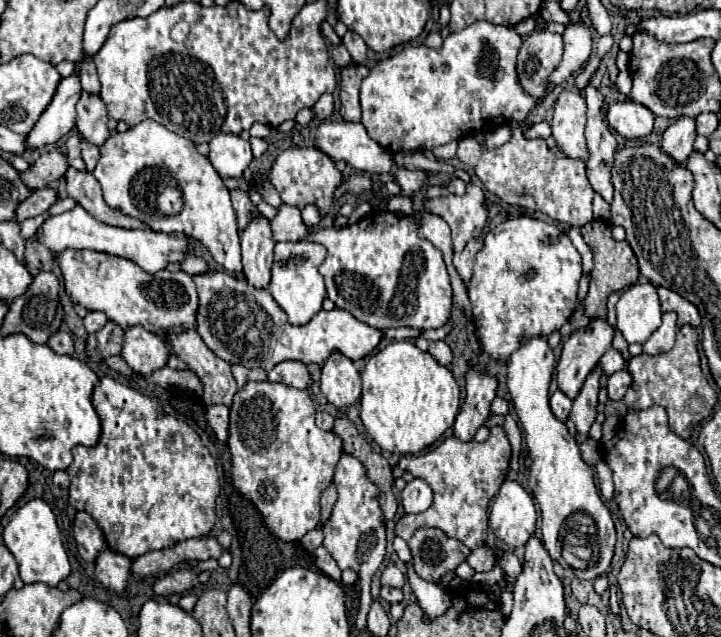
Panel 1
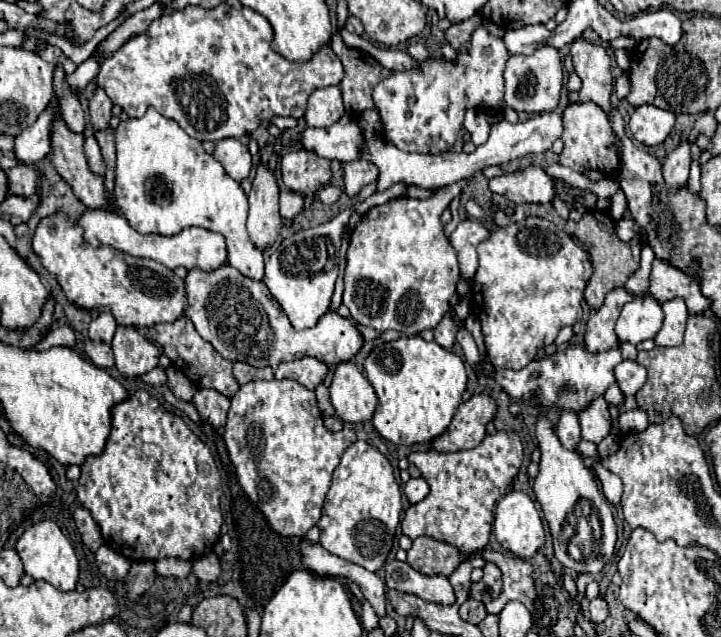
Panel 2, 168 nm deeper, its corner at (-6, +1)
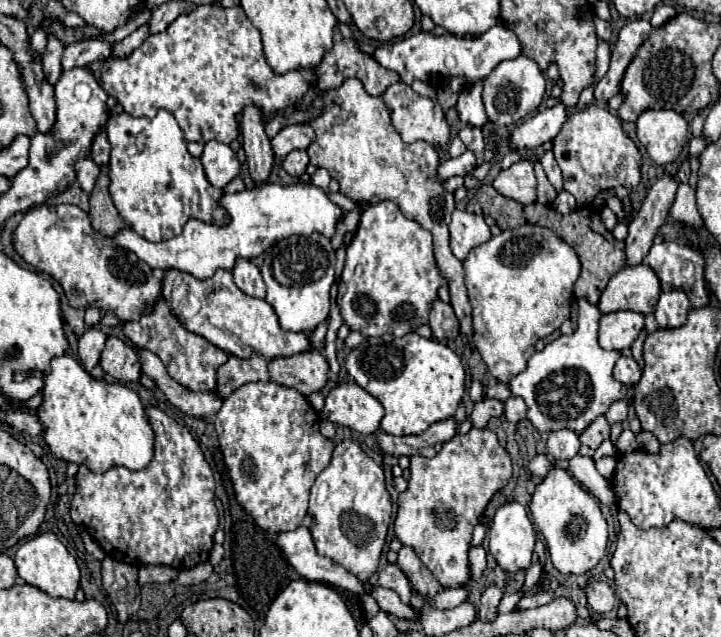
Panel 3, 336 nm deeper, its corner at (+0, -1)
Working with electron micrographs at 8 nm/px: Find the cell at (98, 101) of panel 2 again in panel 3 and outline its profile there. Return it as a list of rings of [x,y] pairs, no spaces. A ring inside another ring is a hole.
[[[101,132],[95,138],[93,148],[91,148],[91,158],[97,166],[107,166],[109,164],[109,140],[107,140],[105,132]]]

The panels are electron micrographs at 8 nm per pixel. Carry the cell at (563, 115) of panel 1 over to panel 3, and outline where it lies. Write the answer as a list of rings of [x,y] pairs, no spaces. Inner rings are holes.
[[[589,104],[573,112],[553,140],[553,154],[563,174],[563,188],[571,192],[579,206],[591,206],[599,190],[613,186],[637,188],[641,180],[641,152],[625,134],[621,120],[607,108]]]

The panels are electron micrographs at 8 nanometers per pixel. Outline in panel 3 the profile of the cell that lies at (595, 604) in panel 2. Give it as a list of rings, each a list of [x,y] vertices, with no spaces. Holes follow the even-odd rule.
[[[591,582],[591,584],[587,584],[585,594],[587,594],[589,606],[593,608],[593,612],[601,614],[601,616],[607,614],[617,602],[613,588],[609,584],[605,584],[605,582]]]

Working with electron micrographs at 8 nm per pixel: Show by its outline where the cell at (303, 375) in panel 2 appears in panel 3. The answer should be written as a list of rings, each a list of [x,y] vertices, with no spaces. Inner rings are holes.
[[[307,350],[293,356],[279,356],[269,360],[269,374],[275,384],[295,388],[303,396],[323,390],[327,384],[329,364],[317,350]]]

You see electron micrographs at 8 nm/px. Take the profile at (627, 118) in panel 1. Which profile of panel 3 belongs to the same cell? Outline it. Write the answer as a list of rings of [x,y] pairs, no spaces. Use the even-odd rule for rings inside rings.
[[[647,110],[637,118],[637,138],[655,164],[671,164],[687,142],[687,122],[675,110]]]

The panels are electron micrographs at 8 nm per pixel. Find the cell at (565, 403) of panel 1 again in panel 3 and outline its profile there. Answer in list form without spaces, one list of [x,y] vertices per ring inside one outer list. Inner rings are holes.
[[[567,428],[551,432],[547,438],[547,454],[555,460],[571,460],[579,452],[579,446],[577,434]]]

